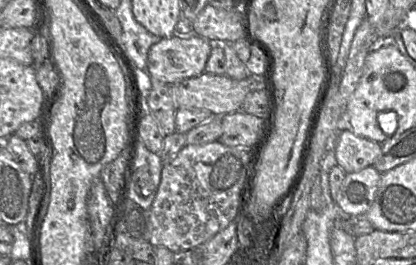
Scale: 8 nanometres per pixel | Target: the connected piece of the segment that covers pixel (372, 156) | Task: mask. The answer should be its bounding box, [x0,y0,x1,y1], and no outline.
[335,129,381,173]

